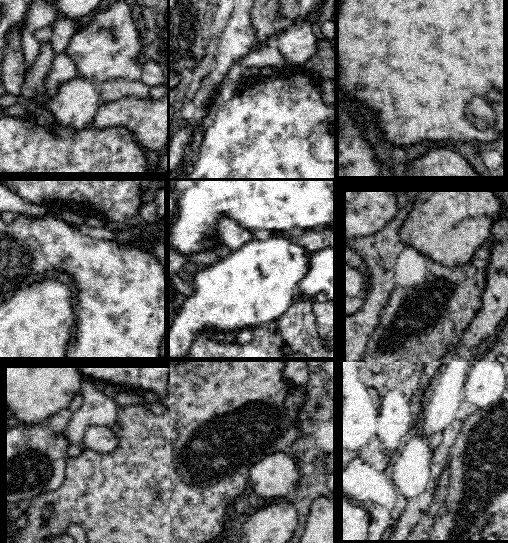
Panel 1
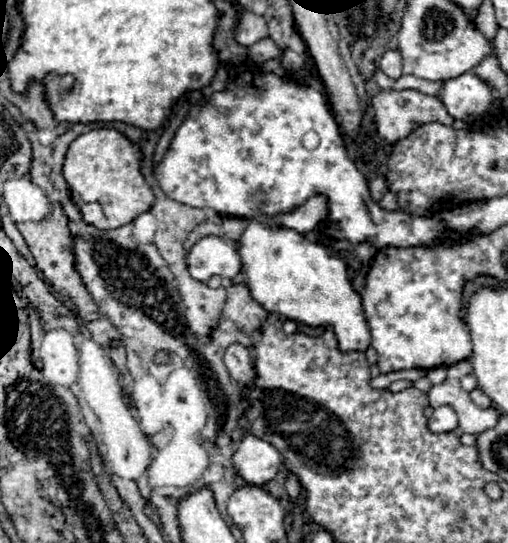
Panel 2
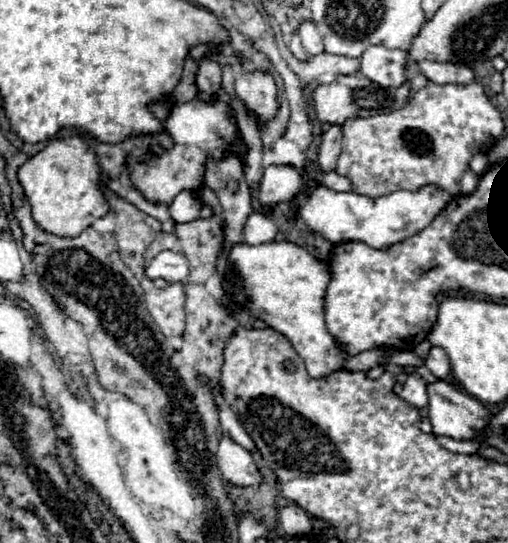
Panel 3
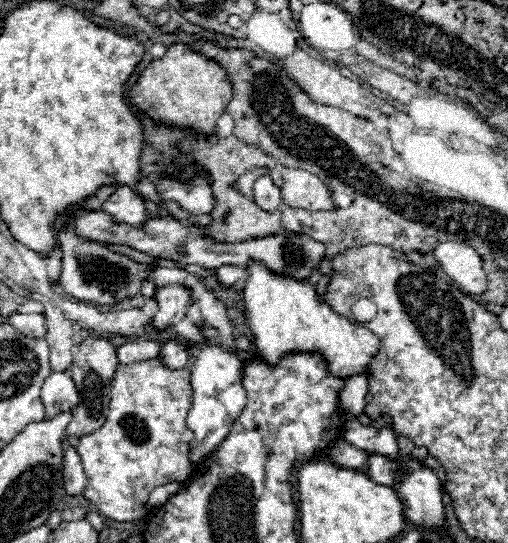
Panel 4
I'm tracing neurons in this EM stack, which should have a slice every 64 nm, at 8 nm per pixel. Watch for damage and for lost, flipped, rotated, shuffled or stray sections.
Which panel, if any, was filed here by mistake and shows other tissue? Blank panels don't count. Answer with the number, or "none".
none

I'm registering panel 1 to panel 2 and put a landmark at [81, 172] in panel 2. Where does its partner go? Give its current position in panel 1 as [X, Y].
[470, 207]

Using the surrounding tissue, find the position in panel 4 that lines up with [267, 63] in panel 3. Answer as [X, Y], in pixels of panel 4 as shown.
[61, 282]

